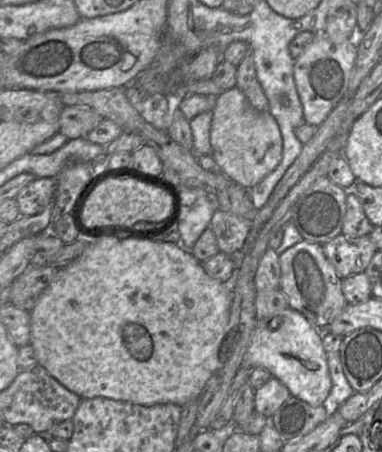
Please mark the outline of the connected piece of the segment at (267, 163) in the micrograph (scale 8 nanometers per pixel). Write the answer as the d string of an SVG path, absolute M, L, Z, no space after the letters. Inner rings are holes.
M235 86L216 97L212 112L210 144L216 169L246 189L263 180L282 160L282 136L277 121L268 112L253 108Z

